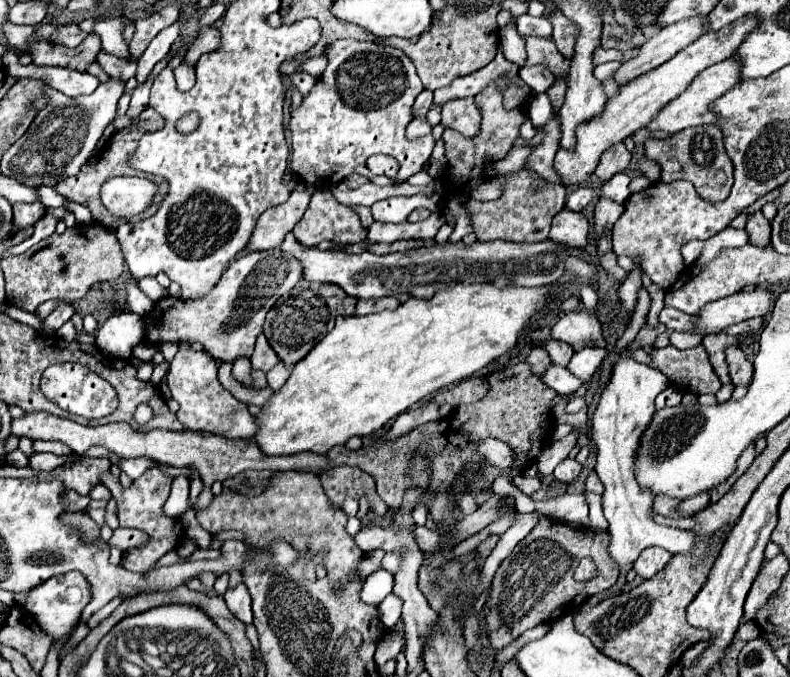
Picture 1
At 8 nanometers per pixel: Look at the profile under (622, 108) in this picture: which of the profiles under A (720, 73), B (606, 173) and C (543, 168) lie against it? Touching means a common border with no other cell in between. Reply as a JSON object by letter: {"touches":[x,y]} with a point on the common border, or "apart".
{"A":{"touches":[685,88]},"B":{"touches":[605,152]},"C":{"touches":[552,166]}}

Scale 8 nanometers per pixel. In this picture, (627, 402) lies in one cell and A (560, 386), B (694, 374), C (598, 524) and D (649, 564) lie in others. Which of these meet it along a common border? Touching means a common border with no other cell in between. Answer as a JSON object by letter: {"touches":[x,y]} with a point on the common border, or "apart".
{"A":"apart","B":{"touches":[662,372]},"C":{"touches":[603,512]},"D":{"touches":[651,546]}}

